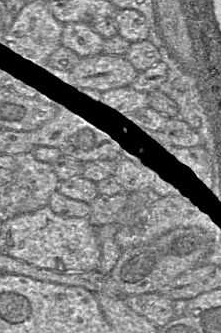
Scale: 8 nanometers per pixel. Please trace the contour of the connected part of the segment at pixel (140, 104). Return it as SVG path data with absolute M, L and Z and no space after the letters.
M131 85L105 91L99 108L105 113L118 116L126 111L141 111L149 106L149 92L138 91Z

